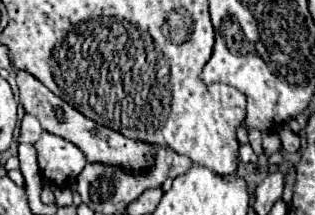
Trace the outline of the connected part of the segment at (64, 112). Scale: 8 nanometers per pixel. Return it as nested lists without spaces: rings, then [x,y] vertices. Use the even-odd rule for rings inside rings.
[[[17,71],[17,87],[19,87],[19,99],[21,99],[21,105],[23,105],[25,113],[35,115],[39,119],[39,123],[43,125],[45,131],[49,131],[53,135],[59,135],[59,137],[75,143],[85,153],[87,161],[91,161],[91,163],[99,161],[99,163],[109,163],[109,165],[123,165],[125,169],[145,169],[145,167],[151,165],[151,157],[155,153],[153,145],[131,141],[131,139],[123,137],[121,133],[115,133],[113,129],[103,127],[103,125],[99,125],[99,123],[83,117],[77,109],[73,109],[63,99],[59,99],[57,95],[53,95],[31,73]]]

